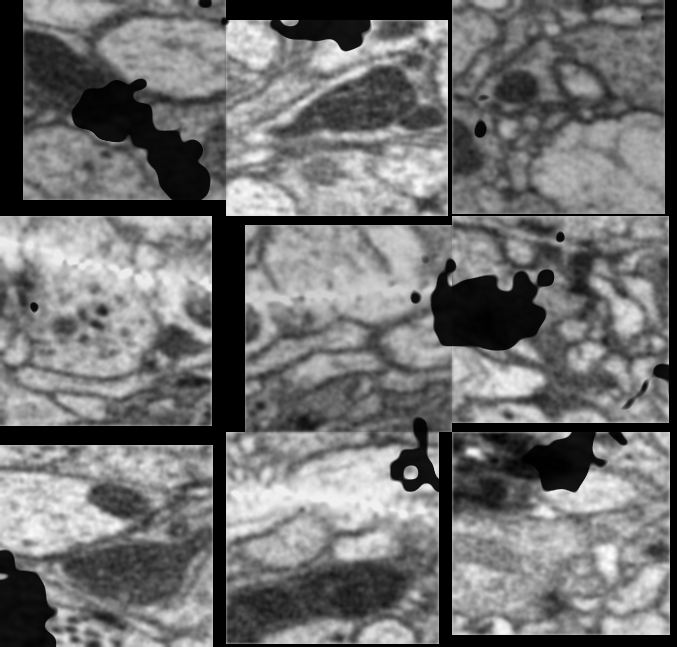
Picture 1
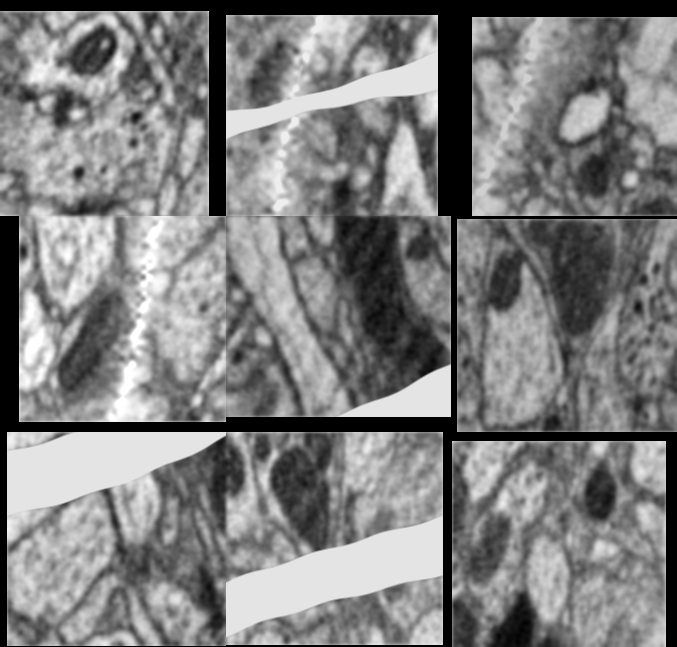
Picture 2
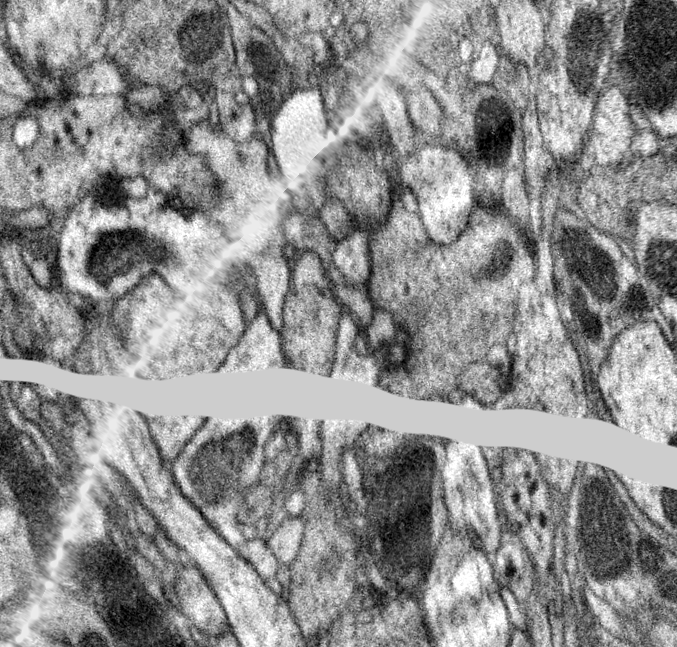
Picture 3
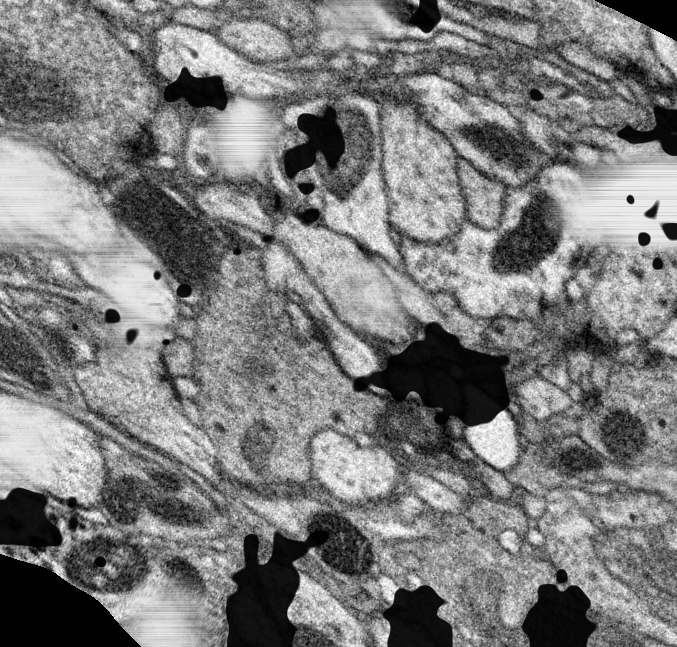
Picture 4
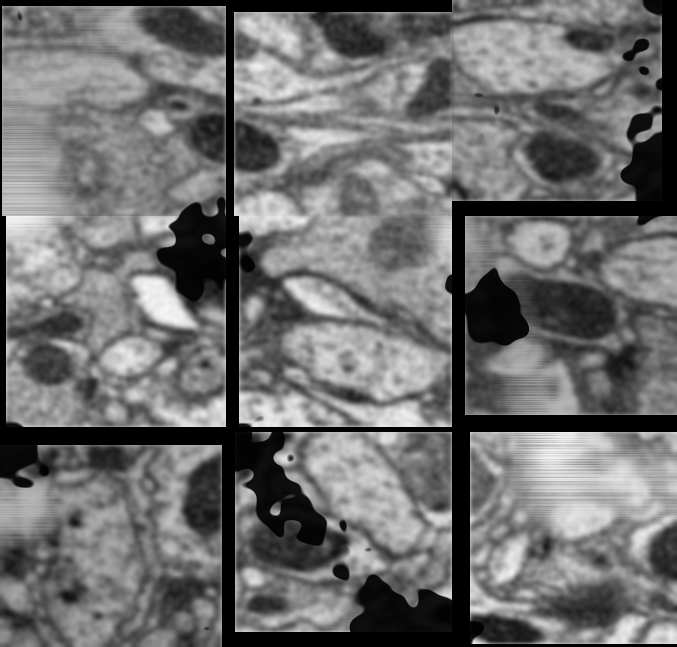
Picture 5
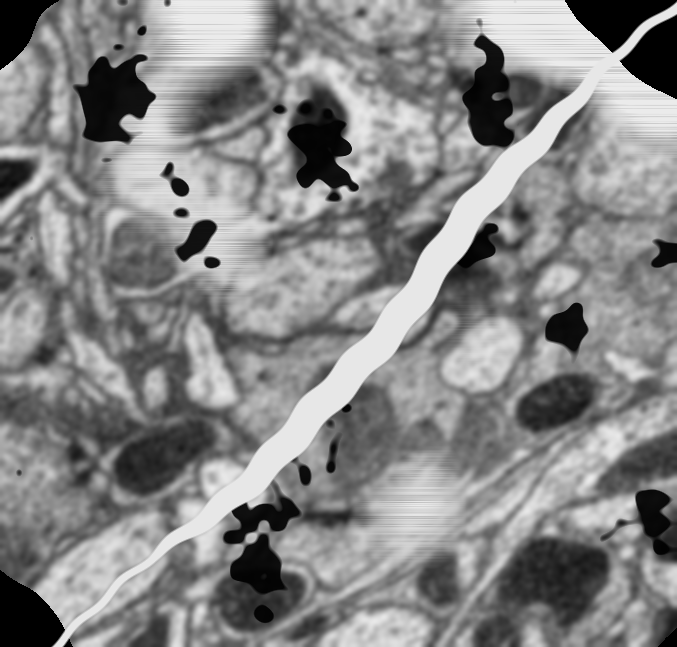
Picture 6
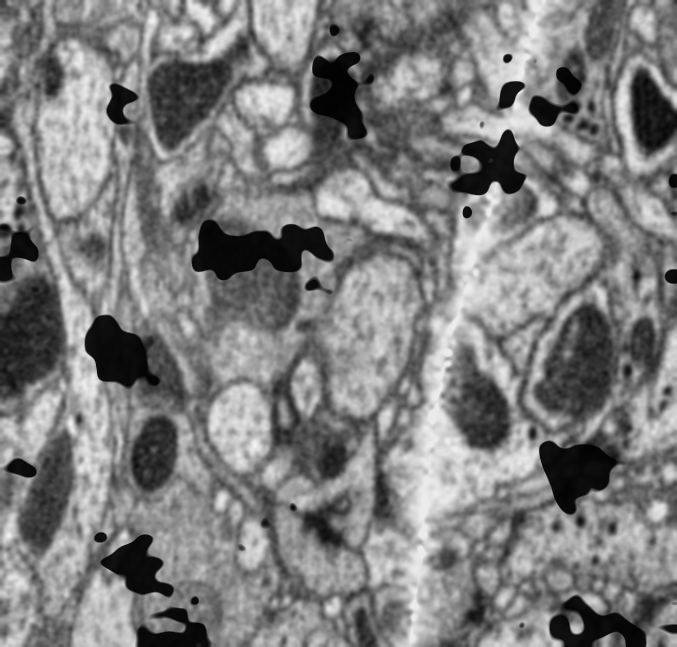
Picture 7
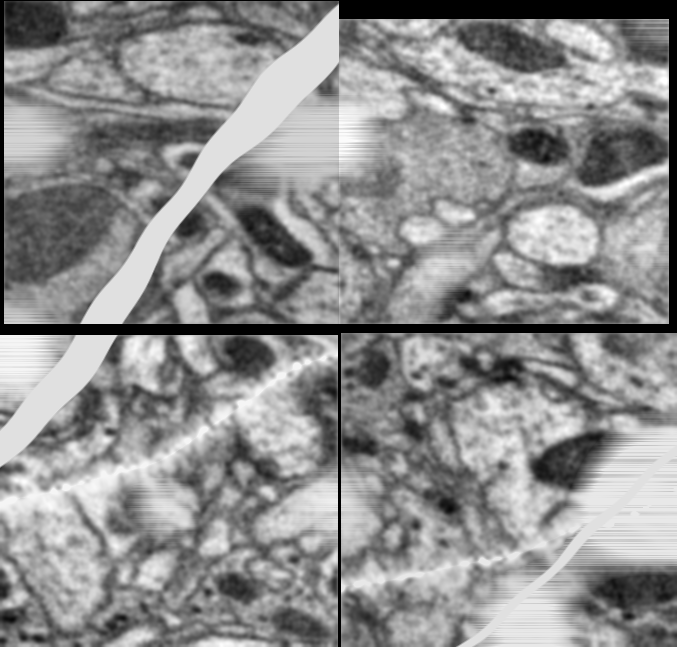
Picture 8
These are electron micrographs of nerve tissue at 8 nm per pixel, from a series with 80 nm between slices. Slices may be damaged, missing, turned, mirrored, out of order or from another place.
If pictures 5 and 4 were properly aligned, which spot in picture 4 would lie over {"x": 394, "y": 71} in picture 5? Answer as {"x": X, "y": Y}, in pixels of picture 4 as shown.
{"x": 167, "y": 529}

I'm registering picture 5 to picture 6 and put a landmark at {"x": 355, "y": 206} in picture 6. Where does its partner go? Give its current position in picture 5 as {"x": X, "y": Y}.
{"x": 260, "y": 378}

